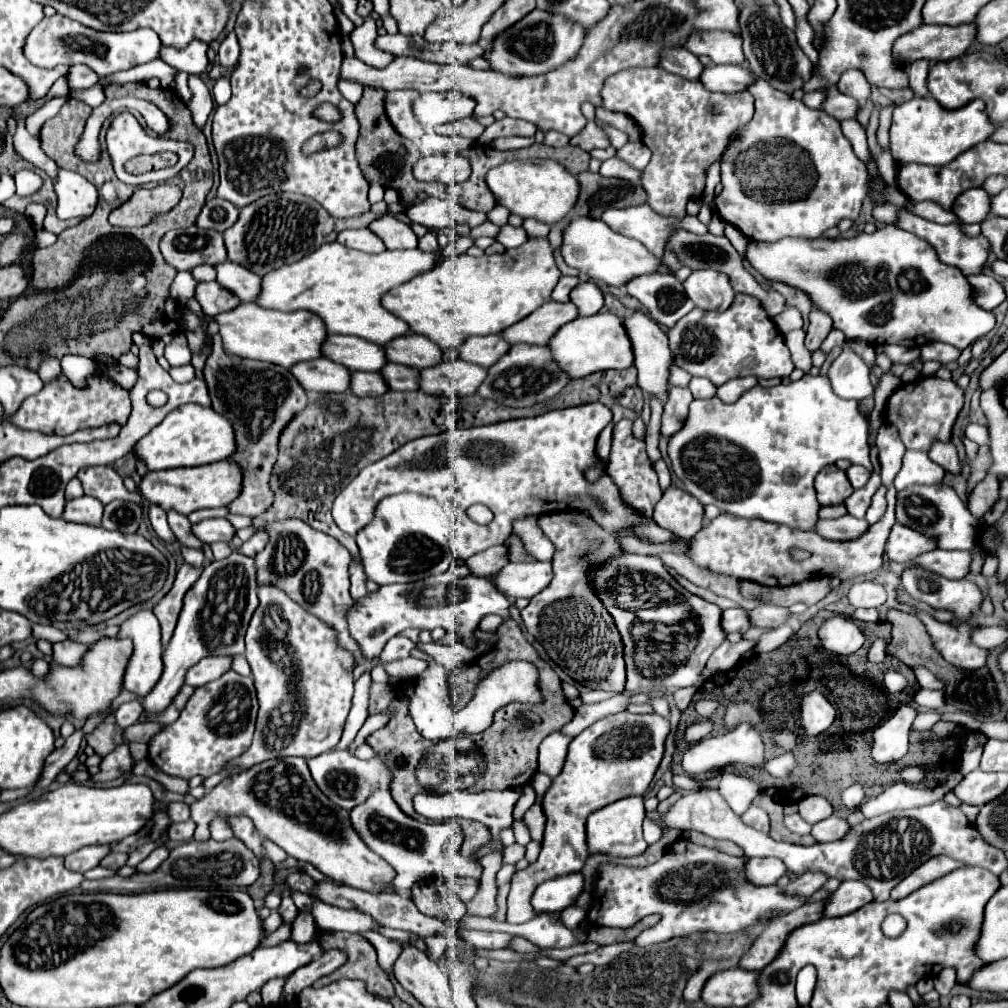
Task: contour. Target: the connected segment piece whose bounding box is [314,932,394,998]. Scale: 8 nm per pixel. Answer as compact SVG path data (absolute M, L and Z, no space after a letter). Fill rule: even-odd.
M320 932L318 936L322 938L320 942L322 942L324 950L342 948L348 954L348 962L334 974L318 980L314 984L314 988L322 988L322 986L332 984L342 978L358 978L358 980L366 982L368 992L372 992L380 998L394 996L394 988L392 988L386 972L378 966L376 950L368 940L364 940L358 934L350 934L350 932Z

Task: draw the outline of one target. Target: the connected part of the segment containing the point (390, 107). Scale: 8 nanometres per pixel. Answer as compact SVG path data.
M392 90L386 94L386 114L390 116L394 128L408 140L424 134L424 126L416 120L412 112L412 104L418 96L420 94L416 90Z

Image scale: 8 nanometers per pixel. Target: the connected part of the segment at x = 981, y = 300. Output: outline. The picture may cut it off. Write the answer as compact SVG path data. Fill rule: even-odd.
M980 272L978 276L966 276L966 280L970 280L974 292L974 304L978 304L980 308L986 308L990 312L1006 300L1002 284L992 276Z

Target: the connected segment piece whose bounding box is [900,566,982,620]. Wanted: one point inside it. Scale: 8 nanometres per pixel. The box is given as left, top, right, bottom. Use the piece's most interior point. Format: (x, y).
(963, 597)

